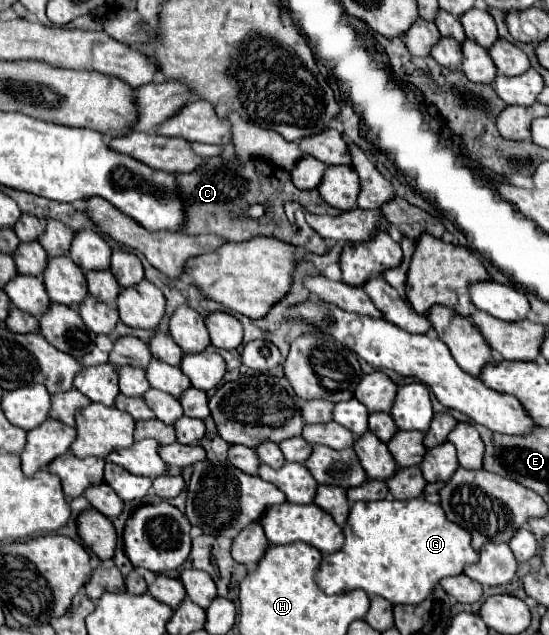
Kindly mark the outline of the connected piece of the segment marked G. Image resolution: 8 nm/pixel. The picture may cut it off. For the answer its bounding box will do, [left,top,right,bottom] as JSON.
[314,497,478,605]

